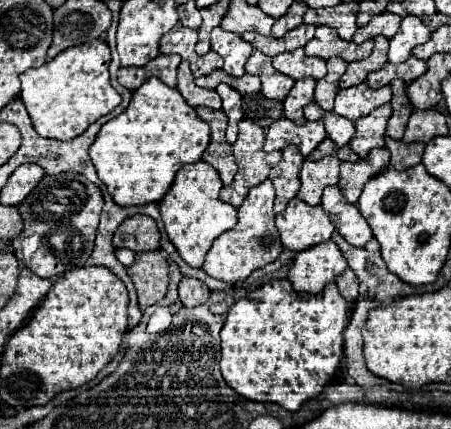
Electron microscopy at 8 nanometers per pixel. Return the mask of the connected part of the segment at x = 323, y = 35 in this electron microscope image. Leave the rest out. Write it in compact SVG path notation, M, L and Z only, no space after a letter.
M317 26L315 38L305 44L307 56L319 56L325 60L337 56L337 58L343 58L345 62L363 60L371 54L371 50L373 50L373 40L367 40L363 44L345 42L337 36L337 32L333 28L327 28L327 26Z

